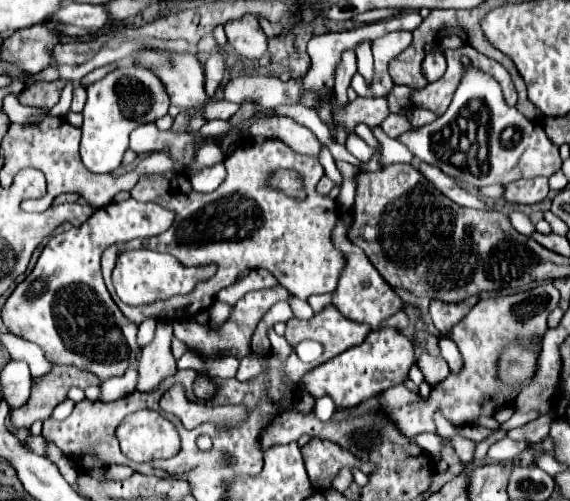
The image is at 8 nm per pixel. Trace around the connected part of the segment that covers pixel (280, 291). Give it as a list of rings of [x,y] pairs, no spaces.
[[[276,285],[276,287],[270,287],[270,289],[260,289],[260,291],[250,291],[246,293],[232,309],[232,315],[230,319],[218,329],[218,331],[212,331],[210,327],[204,327],[204,325],[198,325],[194,319],[176,319],[172,321],[172,327],[174,327],[174,337],[182,339],[188,347],[194,347],[198,351],[202,351],[204,355],[208,357],[222,357],[222,355],[232,355],[236,359],[242,359],[248,355],[250,351],[250,339],[252,339],[252,333],[258,325],[258,321],[268,313],[268,309],[278,303],[278,301],[290,301],[290,291],[286,291],[286,287],[282,285]]]

